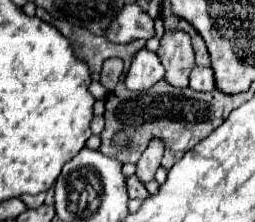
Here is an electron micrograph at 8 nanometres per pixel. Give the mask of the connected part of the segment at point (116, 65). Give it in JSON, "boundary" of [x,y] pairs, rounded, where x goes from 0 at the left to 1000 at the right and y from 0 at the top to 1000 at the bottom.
{"boundary":[[[424,266],[400,302],[400,329],[392,329],[392,374],[439,410],[471,356],[471,329],[478,329],[478,275],[471,266]]]}

